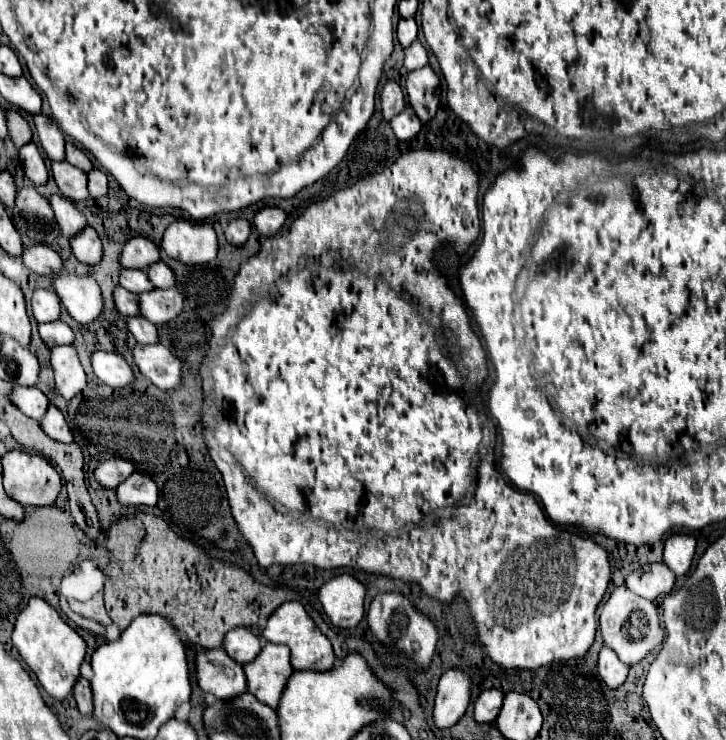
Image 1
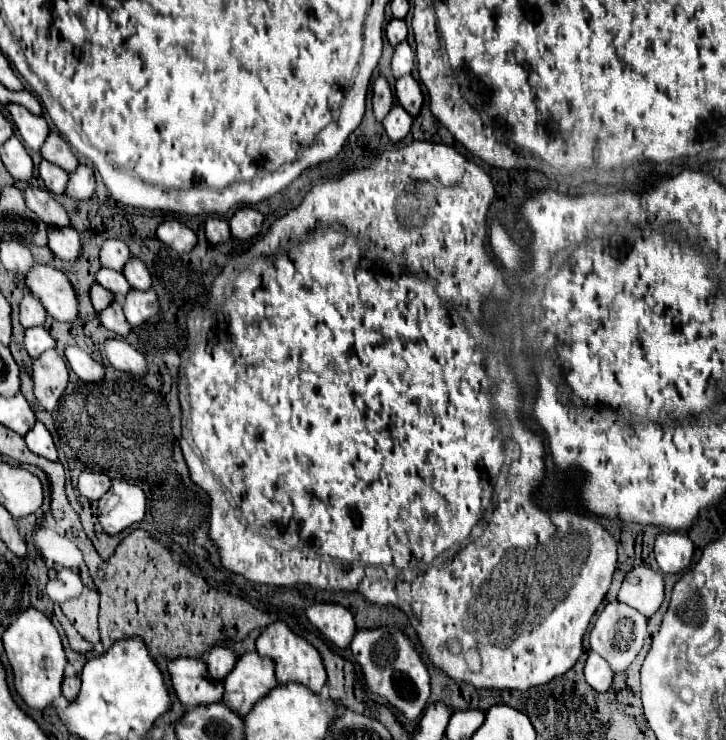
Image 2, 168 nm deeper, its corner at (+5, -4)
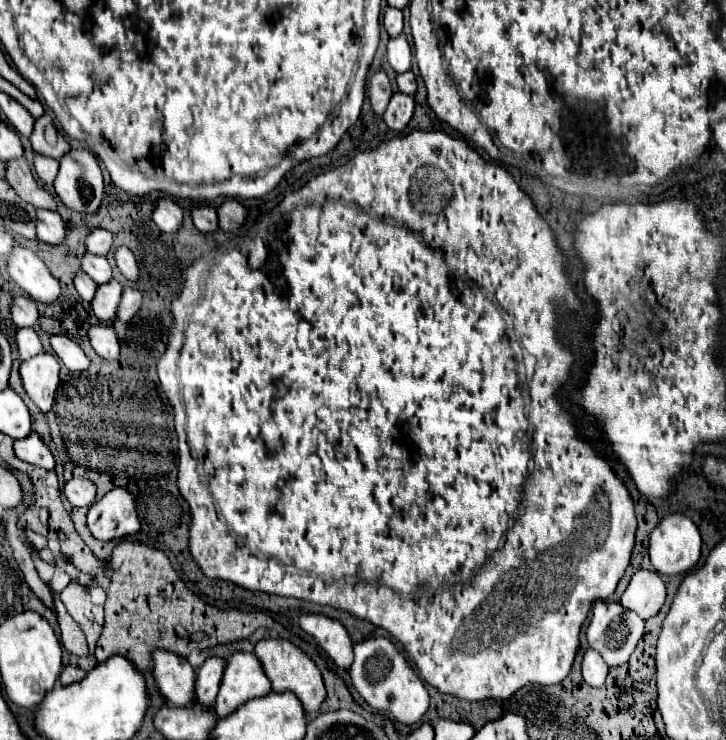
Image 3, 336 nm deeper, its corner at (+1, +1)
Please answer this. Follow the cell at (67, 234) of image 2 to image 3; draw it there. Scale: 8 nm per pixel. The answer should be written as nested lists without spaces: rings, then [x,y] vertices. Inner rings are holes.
[[[38,209],[38,221],[36,221],[38,239],[44,243],[62,243],[66,239],[66,223],[56,211]]]

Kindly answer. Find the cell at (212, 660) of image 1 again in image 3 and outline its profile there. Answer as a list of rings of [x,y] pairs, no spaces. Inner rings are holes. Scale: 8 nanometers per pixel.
[[[154,651],[154,679],[162,695],[178,707],[186,707],[194,701],[194,675],[196,669],[186,657],[170,651]]]

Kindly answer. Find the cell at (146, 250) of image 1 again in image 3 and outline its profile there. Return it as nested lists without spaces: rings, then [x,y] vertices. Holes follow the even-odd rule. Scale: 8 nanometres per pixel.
[[[94,229],[88,239],[86,239],[86,249],[88,253],[94,255],[106,255],[114,245],[114,233],[106,229]]]

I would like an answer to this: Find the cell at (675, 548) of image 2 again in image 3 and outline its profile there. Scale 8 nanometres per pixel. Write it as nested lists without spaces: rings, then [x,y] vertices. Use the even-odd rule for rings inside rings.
[[[684,515],[664,517],[650,535],[650,561],[660,575],[690,571],[700,559],[698,527]]]

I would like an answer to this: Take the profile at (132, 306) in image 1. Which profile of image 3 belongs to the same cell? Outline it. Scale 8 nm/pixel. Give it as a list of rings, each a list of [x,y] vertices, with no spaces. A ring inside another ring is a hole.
[[[80,271],[80,273],[76,275],[74,285],[76,285],[76,289],[78,289],[78,293],[80,293],[80,297],[82,297],[84,301],[94,299],[94,291],[98,291],[98,285],[96,285],[84,271]]]

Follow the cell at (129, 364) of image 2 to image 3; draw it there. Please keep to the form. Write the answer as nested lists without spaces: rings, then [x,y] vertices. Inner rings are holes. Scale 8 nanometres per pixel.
[[[94,325],[88,331],[88,339],[94,351],[104,359],[120,359],[120,341],[110,325]]]

